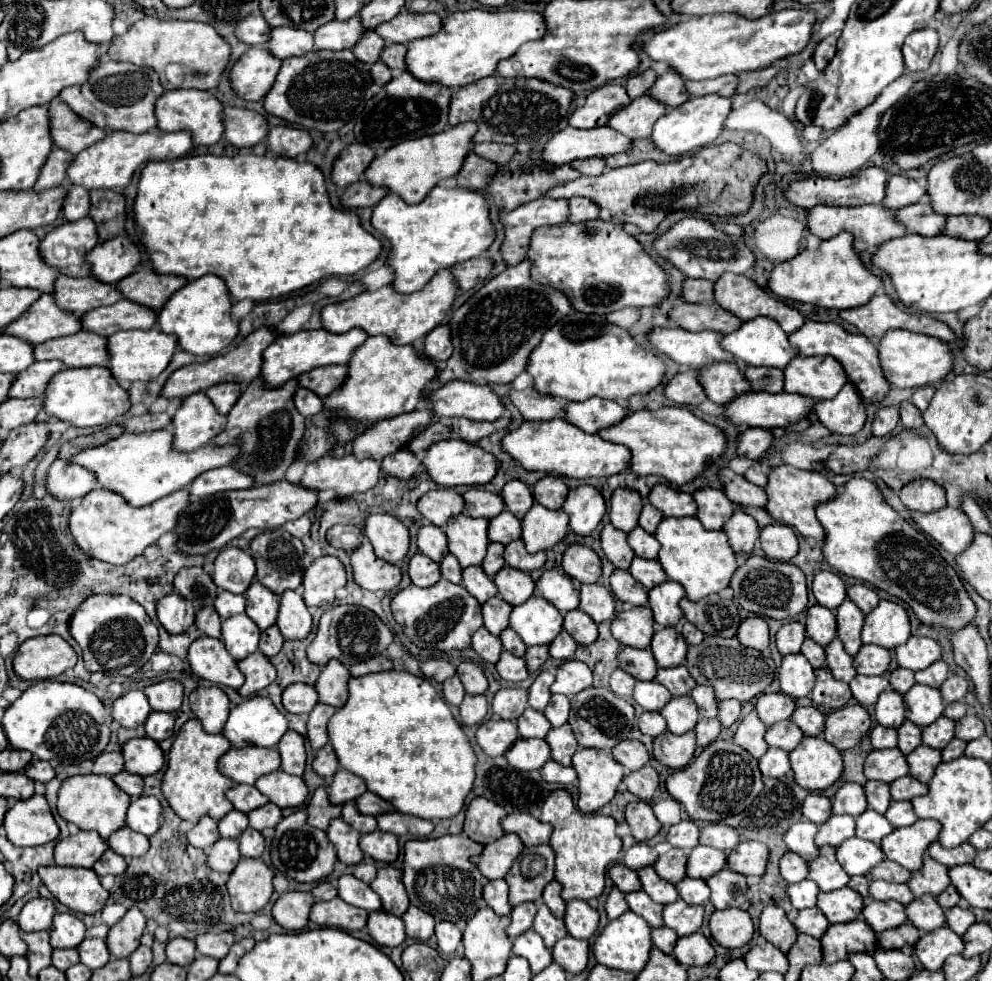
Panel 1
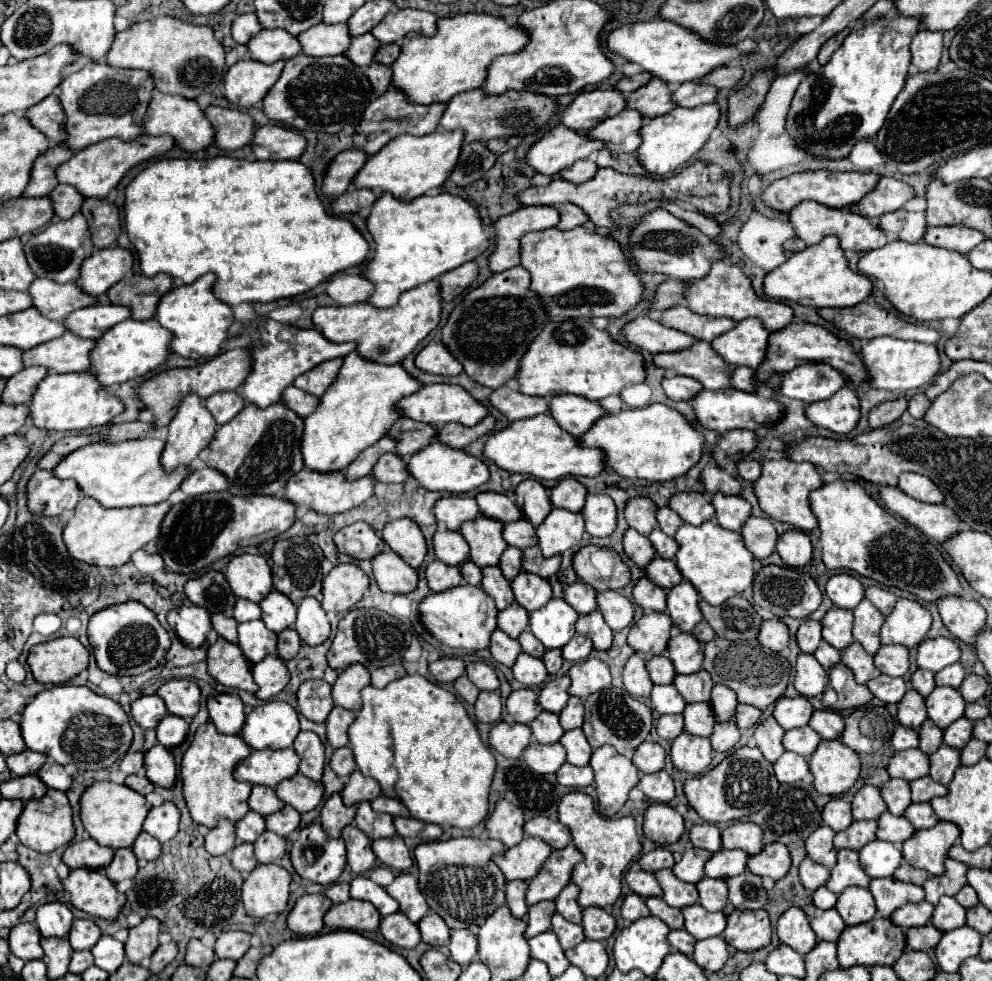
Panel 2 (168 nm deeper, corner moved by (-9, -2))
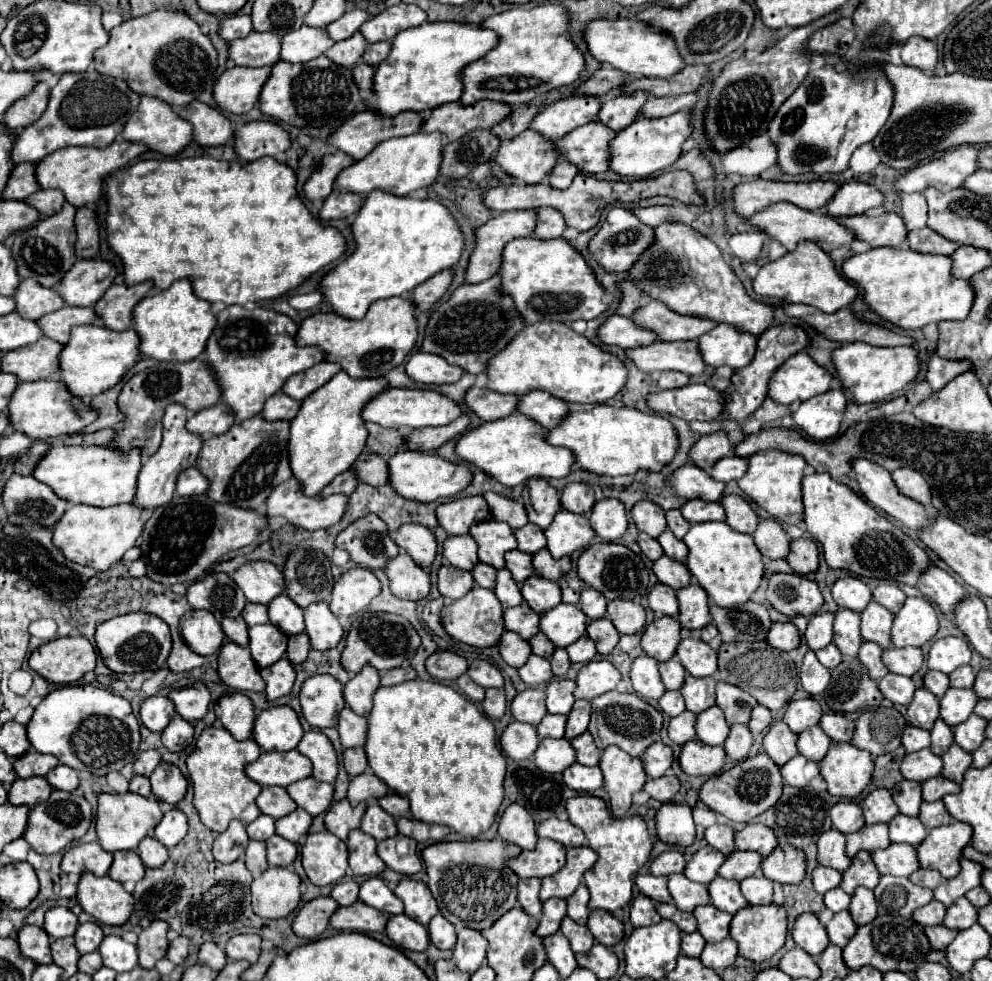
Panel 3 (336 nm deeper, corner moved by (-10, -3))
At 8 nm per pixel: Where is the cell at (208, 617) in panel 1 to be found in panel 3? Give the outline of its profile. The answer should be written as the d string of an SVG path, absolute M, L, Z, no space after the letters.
M237 616L237 618L223 618L221 620L221 628L223 628L223 632L225 632L225 636L231 640L231 642L235 642L235 644L239 644L239 646L247 646L247 642L249 642L249 636L247 636L247 624L245 624L245 620L241 618L241 616Z

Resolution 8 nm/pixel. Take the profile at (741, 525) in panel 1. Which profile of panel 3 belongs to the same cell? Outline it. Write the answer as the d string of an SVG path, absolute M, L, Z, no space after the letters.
M773 518L761 520L755 534L755 546L759 548L759 552L771 560L775 558L785 558L787 556L787 548L789 548L789 536L785 534L785 530L781 528L781 524Z

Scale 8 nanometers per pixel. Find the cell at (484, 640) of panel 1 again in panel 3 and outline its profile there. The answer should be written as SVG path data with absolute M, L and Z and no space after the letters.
M503 632L497 648L499 648L501 658L513 668L521 668L531 654L529 642L523 640L521 636L517 636L515 632Z

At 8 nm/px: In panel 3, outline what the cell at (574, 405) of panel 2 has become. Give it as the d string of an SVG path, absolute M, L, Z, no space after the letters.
M529 392L529 396L521 396L519 412L541 422L543 428L553 430L563 422L571 408L565 400L557 400L557 396L551 396L549 392Z

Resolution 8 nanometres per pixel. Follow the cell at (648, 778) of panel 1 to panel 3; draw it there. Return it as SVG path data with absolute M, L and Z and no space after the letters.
M665 774L661 778L653 778L653 780L647 780L643 790L659 800L659 802L671 802L673 796L679 792L679 780L673 776L673 774Z

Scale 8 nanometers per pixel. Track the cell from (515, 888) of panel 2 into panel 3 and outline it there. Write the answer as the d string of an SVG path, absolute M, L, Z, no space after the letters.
M527 878L527 880L519 880L517 884L517 902L519 906L529 912L529 916L539 918L541 916L541 900L539 900L539 886L541 880L537 878Z

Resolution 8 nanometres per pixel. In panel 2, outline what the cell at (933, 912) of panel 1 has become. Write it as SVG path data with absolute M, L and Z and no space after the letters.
M944 897L934 909L932 925L940 931L958 929L960 925L966 925L966 909L960 907L960 903L954 897Z

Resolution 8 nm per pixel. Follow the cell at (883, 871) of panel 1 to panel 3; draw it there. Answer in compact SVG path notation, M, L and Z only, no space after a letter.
M919 868L917 872L913 872L909 876L909 880L917 886L925 886L925 888L937 888L937 884L943 882L941 874L937 870L927 870L927 868Z

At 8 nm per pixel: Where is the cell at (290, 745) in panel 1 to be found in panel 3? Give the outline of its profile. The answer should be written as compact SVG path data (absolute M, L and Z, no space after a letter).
M321 730L303 734L297 750L313 762L313 778L333 784L337 777L337 754L329 738Z

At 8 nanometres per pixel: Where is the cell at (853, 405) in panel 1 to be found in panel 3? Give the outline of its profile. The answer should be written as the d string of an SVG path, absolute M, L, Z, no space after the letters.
M841 388L829 390L825 396L815 396L813 400L801 402L801 406L793 412L793 420L811 438L829 440L835 438L841 428L845 406L845 392L841 392Z

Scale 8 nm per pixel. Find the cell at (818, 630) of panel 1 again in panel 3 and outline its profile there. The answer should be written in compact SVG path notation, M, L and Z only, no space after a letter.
M839 610L833 620L833 644L849 658L855 658L861 646L859 614L853 610Z

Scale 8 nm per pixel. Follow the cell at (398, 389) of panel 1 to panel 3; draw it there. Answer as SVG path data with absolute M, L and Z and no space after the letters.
M341 370L325 386L301 402L299 414L291 420L289 462L293 476L303 482L305 494L319 494L337 474L353 466L369 436L361 412L369 400L385 390L389 390L389 382L385 378L351 378Z

